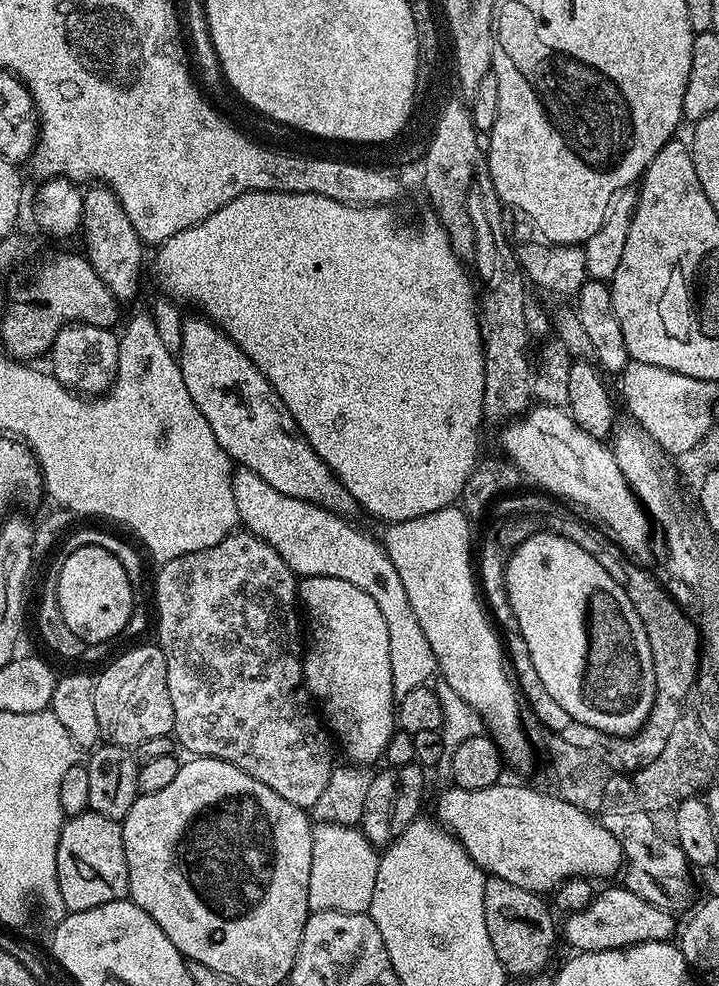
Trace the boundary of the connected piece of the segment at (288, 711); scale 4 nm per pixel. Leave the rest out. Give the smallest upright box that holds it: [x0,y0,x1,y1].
[154,530,334,810]

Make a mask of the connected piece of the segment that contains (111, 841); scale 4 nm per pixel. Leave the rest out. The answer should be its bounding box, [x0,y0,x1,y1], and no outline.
[58,810,129,912]

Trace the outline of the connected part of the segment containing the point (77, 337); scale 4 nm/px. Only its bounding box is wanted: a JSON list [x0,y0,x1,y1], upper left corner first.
[50,324,119,398]

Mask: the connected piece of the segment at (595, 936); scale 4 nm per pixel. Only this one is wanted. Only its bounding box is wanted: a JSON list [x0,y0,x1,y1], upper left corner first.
[562,886,678,953]

